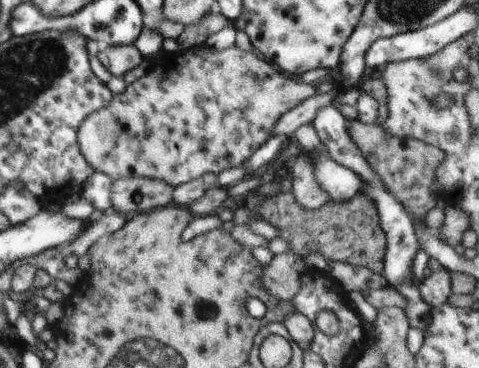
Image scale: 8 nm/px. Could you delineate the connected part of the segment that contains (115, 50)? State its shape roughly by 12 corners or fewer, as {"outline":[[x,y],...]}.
{"outline":[[132,45],[101,46],[100,64],[122,76],[140,64],[141,51]]}

